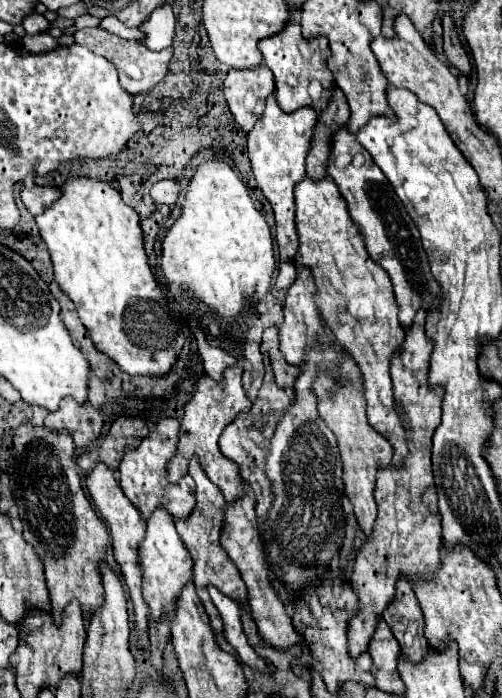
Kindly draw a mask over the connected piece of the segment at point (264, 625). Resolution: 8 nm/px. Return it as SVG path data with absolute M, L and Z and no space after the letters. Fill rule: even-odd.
M246 494L244 498L240 498L236 504L228 504L226 508L226 524L222 530L222 546L228 552L228 556L232 558L232 562L238 566L242 580L248 588L248 600L250 600L250 608L252 608L252 618L258 624L258 632L260 636L272 644L278 650L290 648L294 644L298 644L302 638L296 632L296 628L292 626L292 620L278 596L278 592L274 590L274 586L270 584L268 578L268 566L266 566L266 556L264 556L264 548L260 542L260 534L258 534L258 522L256 522L256 510L254 510L256 498L254 494Z

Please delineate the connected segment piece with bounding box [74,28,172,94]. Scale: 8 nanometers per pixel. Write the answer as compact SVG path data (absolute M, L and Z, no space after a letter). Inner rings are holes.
M104 28L78 30L78 32L74 34L74 38L76 38L76 44L86 46L86 48L92 50L94 54L104 56L106 60L110 60L110 62L116 66L118 76L120 76L120 84L126 88L126 92L132 92L132 94L148 92L148 90L152 90L152 88L168 74L168 64L170 64L170 60L172 60L172 48L154 52L154 50L150 50L150 48L144 48L144 44L140 44L140 42L136 42L136 40L124 40L124 38L116 36L116 34L106 32Z

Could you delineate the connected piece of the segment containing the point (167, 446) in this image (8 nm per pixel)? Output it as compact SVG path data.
M174 418L160 420L156 430L150 432L150 436L146 436L138 448L126 448L124 460L118 468L120 486L122 486L124 494L128 496L128 500L132 504L136 504L136 508L144 520L148 520L148 516L158 508L164 508L170 512L170 516L182 520L182 518L188 518L196 506L196 496L194 496L196 484L190 476L184 476L180 480L180 484L170 484L166 478L166 464L176 454L178 432L180 432L178 420L174 420Z

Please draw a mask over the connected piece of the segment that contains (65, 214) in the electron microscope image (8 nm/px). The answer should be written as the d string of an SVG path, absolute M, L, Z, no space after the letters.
M70 178L60 190L60 200L56 200L42 216L36 216L40 236L46 242L54 264L54 280L74 302L78 318L86 326L94 346L112 358L122 372L130 376L166 376L182 352L182 334L174 332L176 318L168 314L166 296L150 270L138 214L126 206L120 192L106 182Z

